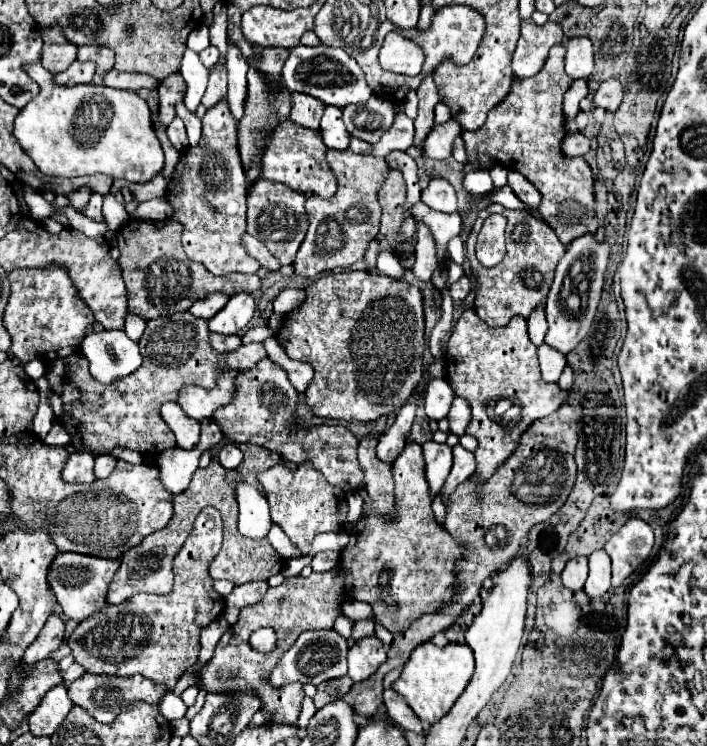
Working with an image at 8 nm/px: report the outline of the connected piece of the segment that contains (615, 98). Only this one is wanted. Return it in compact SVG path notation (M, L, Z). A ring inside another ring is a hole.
M610 78L610 80L602 82L600 88L596 90L596 94L594 94L594 104L596 104L596 106L602 106L602 108L606 108L606 110L610 110L610 112L614 112L614 110L620 106L622 96L624 96L622 84L620 84L618 80Z

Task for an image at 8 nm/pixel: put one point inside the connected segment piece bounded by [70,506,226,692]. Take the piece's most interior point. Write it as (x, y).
(164, 642)

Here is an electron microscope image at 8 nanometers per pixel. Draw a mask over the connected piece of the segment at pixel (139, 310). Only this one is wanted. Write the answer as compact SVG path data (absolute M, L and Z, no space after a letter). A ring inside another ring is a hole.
M172 218L168 220L130 220L126 226L122 226L116 232L118 238L118 248L120 248L120 266L124 272L124 284L126 284L126 296L128 296L128 310L144 320L152 320L152 318L160 318L160 316L170 316L176 312L186 312L198 298L210 294L210 292L224 292L228 296L232 294L240 294L240 292L256 292L260 286L260 278L258 276L250 276L250 274L228 274L228 276L214 276L210 274L204 266L198 266L196 262L190 262L182 250L180 244L180 234L182 228L178 226L178 222L174 222Z

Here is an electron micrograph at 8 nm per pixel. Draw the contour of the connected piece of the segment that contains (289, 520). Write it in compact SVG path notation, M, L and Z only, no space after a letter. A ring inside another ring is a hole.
M280 462L278 466L260 472L258 482L266 490L274 524L278 524L304 554L310 552L310 544L316 534L340 532L344 528L348 512L346 494L340 488L328 484L322 472L314 470L310 462L298 466L296 472L292 472L284 462Z

